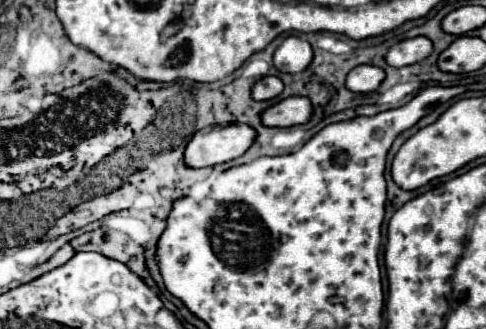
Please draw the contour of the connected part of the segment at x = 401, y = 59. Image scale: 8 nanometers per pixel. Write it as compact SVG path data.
M416 36L394 44L386 52L386 62L394 68L402 68L424 60L426 56L430 56L430 52L432 52L432 42L426 36Z

